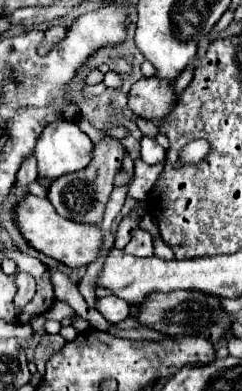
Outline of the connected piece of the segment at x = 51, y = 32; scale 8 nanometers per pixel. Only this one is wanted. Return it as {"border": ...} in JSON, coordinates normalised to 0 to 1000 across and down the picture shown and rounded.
{"border":[[[252,64],[202,69],[202,74],[186,79],[186,100],[178,100],[169,115],[153,120],[153,136],[161,136],[161,141],[194,141],[194,136],[269,95],[269,84],[277,84],[277,74],[252,69]]]}

